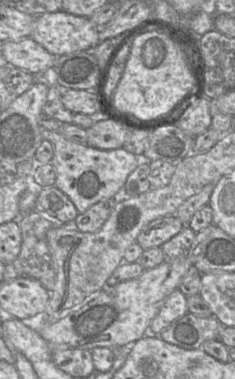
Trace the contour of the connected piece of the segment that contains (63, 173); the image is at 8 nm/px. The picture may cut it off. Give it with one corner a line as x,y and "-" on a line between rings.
43,127
42,137
50,141
54,147
51,163
56,171
55,186
70,198
78,214
84,213
95,203
116,195
125,185
130,173
138,166
136,155
123,148
97,149
88,144
68,140
59,132

